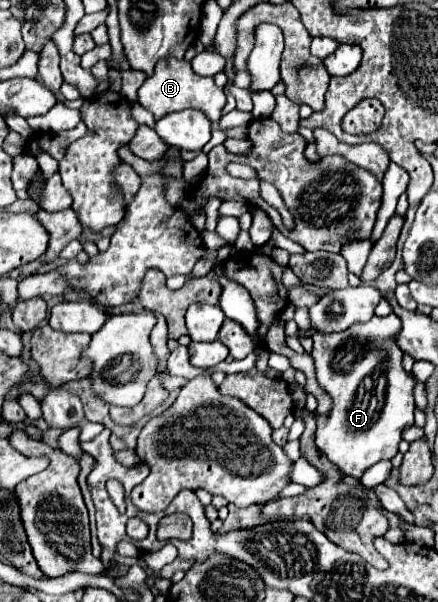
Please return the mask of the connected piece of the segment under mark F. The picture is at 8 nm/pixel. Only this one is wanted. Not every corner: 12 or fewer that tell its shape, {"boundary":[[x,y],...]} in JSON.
{"boundary":[[396,314],[312,328],[316,378],[334,400],[316,446],[360,478],[414,424]]}

